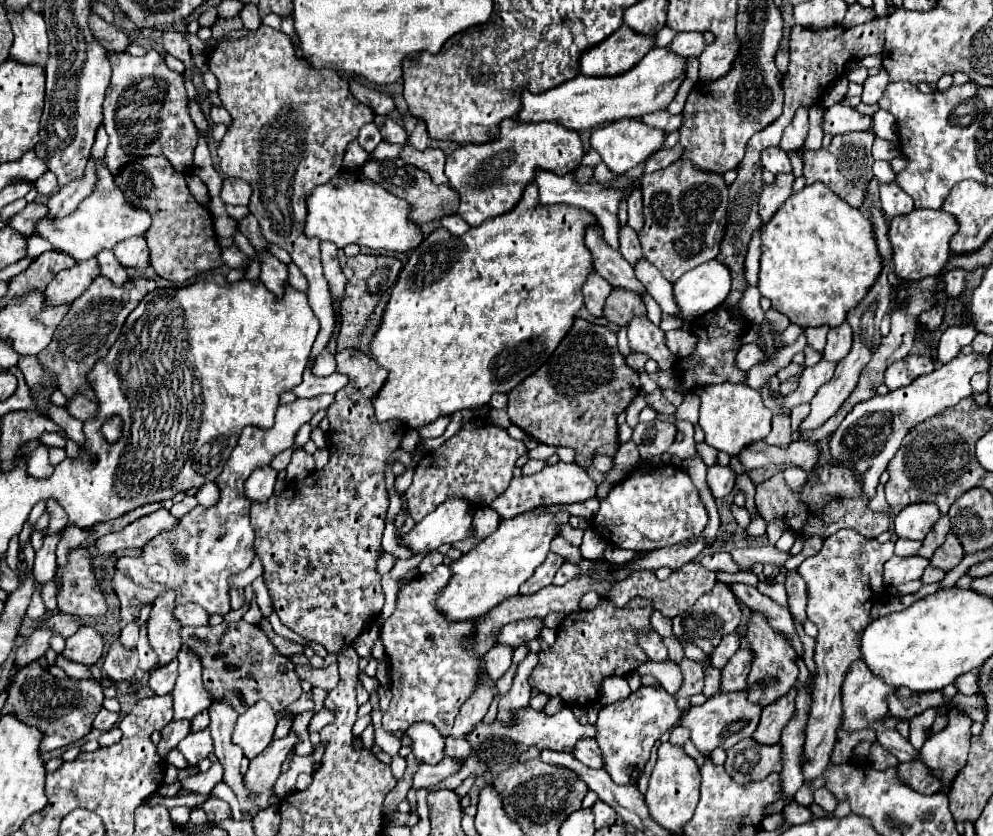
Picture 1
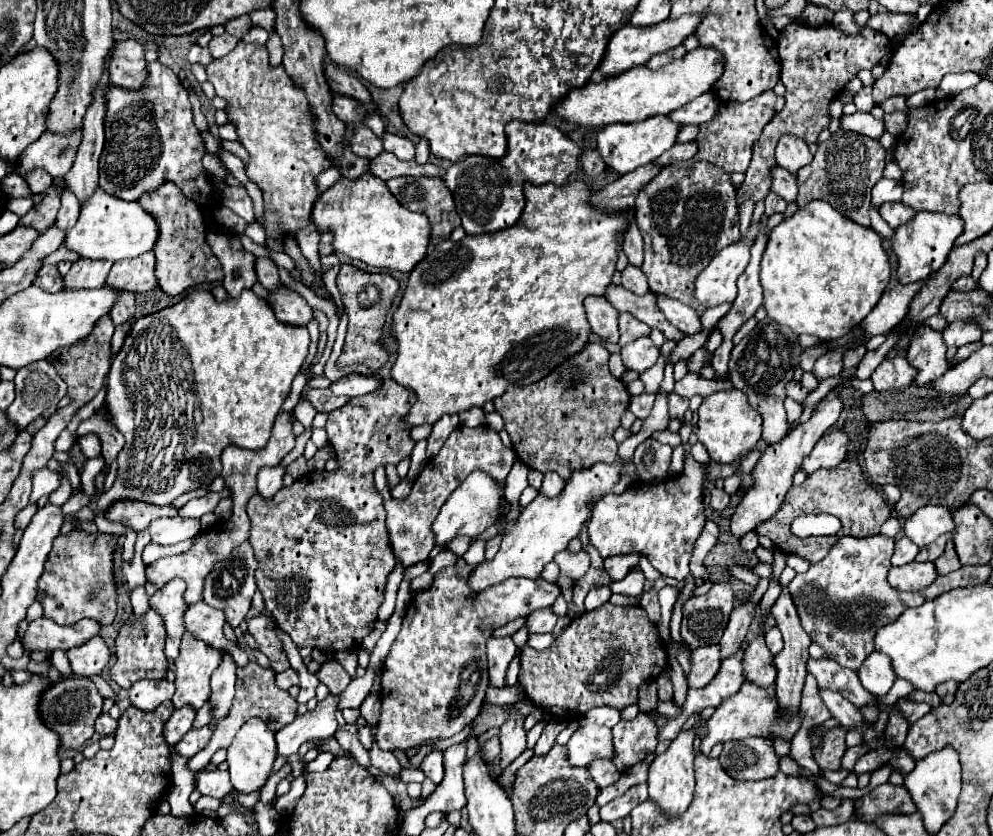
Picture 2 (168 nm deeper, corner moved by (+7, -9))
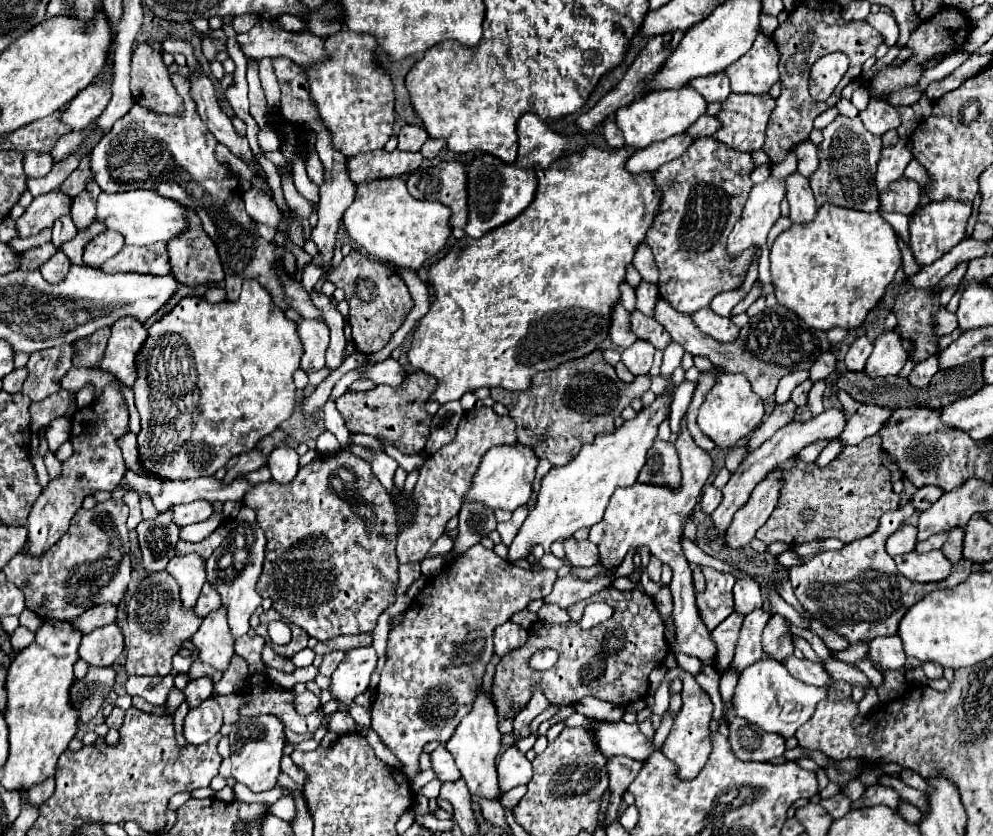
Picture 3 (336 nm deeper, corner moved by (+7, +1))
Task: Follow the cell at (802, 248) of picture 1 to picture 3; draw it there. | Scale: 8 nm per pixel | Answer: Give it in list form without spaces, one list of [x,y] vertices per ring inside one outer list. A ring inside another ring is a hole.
[[[821,205],[817,215],[807,225],[791,225],[783,231],[771,247],[771,283],[779,305],[787,305],[793,313],[799,313],[813,329],[857,329],[865,315],[881,301],[887,285],[901,265],[901,251],[897,245],[895,231],[881,219],[879,213],[863,213],[837,205]]]

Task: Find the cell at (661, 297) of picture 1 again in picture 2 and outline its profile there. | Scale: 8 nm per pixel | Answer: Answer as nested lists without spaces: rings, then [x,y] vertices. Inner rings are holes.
[[[655,295],[657,297],[657,303],[659,303],[659,309],[667,315],[667,319],[677,327],[681,329],[685,335],[695,335],[695,333],[701,333],[703,331],[703,325],[701,325],[701,319],[699,315],[679,303],[679,301],[671,301],[671,299],[663,299],[663,295]]]

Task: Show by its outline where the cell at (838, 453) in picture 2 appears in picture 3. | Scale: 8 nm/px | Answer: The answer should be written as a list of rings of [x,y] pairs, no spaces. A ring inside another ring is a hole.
[[[837,391],[837,397],[839,397],[839,401],[843,405],[843,413],[847,417],[847,425],[845,425],[843,433],[839,433],[839,437],[837,437],[837,441],[843,447],[859,445],[859,441],[875,435],[881,429],[881,425],[887,421],[887,417],[891,415],[889,409],[857,403],[845,391]]]

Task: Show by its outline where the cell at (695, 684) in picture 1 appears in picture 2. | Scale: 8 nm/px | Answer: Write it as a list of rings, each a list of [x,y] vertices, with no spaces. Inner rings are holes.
[[[707,645],[693,651],[693,663],[689,673],[689,687],[705,687],[711,683],[711,679],[717,675],[721,667],[721,649],[719,645]]]

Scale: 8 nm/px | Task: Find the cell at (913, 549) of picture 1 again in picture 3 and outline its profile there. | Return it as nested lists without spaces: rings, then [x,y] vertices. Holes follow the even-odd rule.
[[[903,523],[903,525],[887,539],[887,553],[889,553],[891,557],[909,553],[909,551],[915,549],[915,543],[917,543],[917,529],[915,529],[913,525]]]

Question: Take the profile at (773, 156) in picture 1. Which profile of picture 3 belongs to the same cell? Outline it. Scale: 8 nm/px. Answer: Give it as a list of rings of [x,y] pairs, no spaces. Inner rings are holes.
[[[795,171],[785,177],[785,187],[787,187],[785,197],[791,207],[791,215],[789,215],[791,221],[795,221],[795,223],[811,221],[817,213],[817,205],[815,205],[813,193],[811,193],[809,181],[803,179],[799,171]]]

